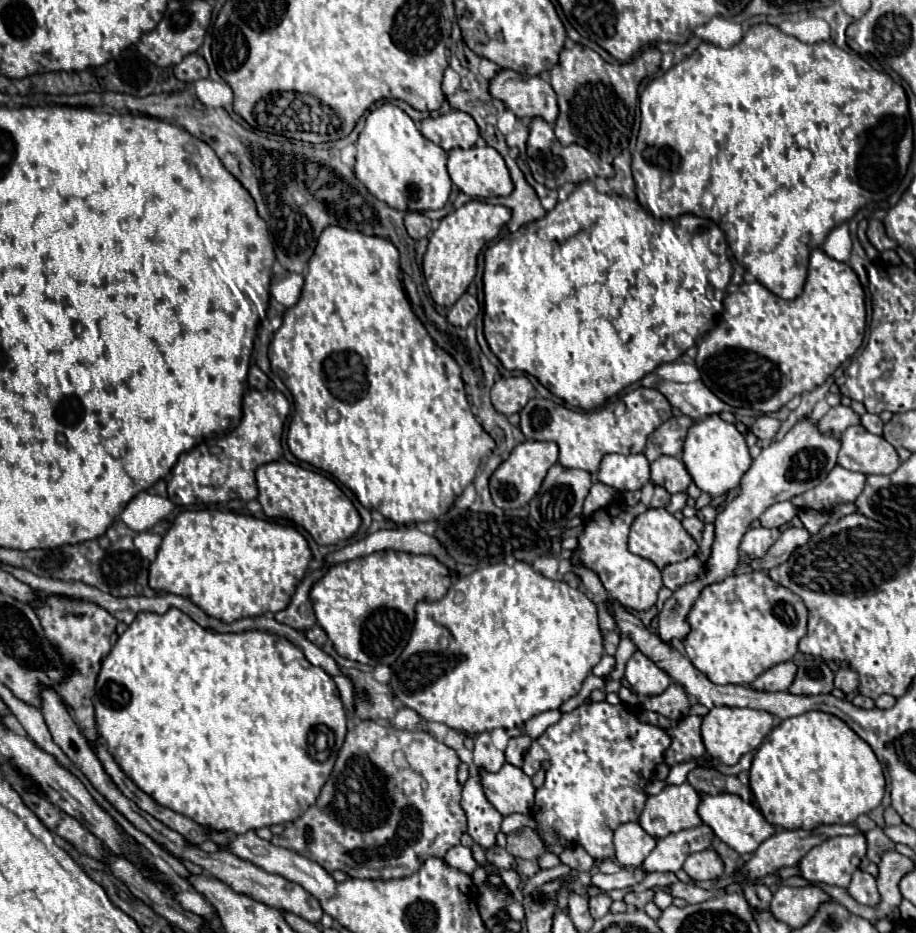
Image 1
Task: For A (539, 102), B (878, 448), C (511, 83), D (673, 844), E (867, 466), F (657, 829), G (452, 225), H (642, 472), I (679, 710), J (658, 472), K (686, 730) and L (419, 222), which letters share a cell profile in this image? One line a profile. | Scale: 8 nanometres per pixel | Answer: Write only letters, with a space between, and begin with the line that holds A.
A C
B E
D
F
G
H
I
J
K
L

